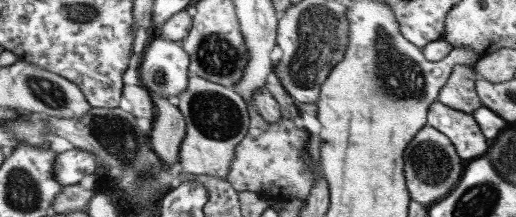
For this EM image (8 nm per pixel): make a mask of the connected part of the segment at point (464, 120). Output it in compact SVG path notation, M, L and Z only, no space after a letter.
M438 100L429 105L425 123L443 133L464 162L483 158L489 148L471 114L456 111Z

